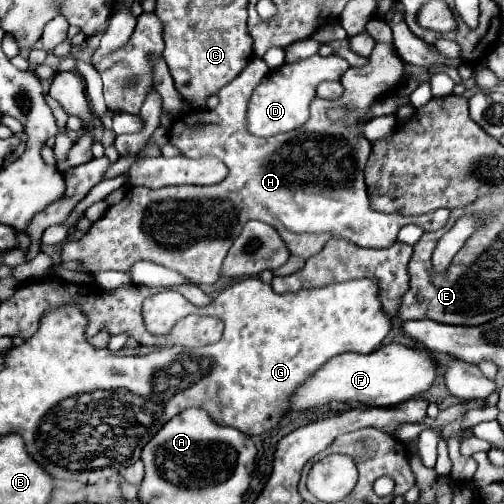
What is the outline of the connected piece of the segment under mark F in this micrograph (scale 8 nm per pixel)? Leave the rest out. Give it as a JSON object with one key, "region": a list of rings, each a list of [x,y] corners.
{"region":[[[387,344],[371,354],[339,354],[325,362],[319,372],[313,372],[289,400],[287,412],[301,412],[321,408],[333,400],[339,404],[363,404],[363,406],[395,406],[421,392],[425,392],[435,380],[435,358],[425,350],[413,350],[401,344]]]}

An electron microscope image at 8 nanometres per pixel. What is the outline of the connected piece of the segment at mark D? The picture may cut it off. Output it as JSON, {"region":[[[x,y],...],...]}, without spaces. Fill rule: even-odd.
{"region":[[[311,56],[307,60],[295,64],[283,64],[277,70],[271,70],[269,76],[263,78],[259,88],[255,88],[249,102],[249,132],[255,136],[275,136],[283,132],[291,132],[303,126],[309,120],[309,104],[315,98],[315,86],[323,80],[339,80],[343,72],[347,72],[347,60],[339,56]]]}

